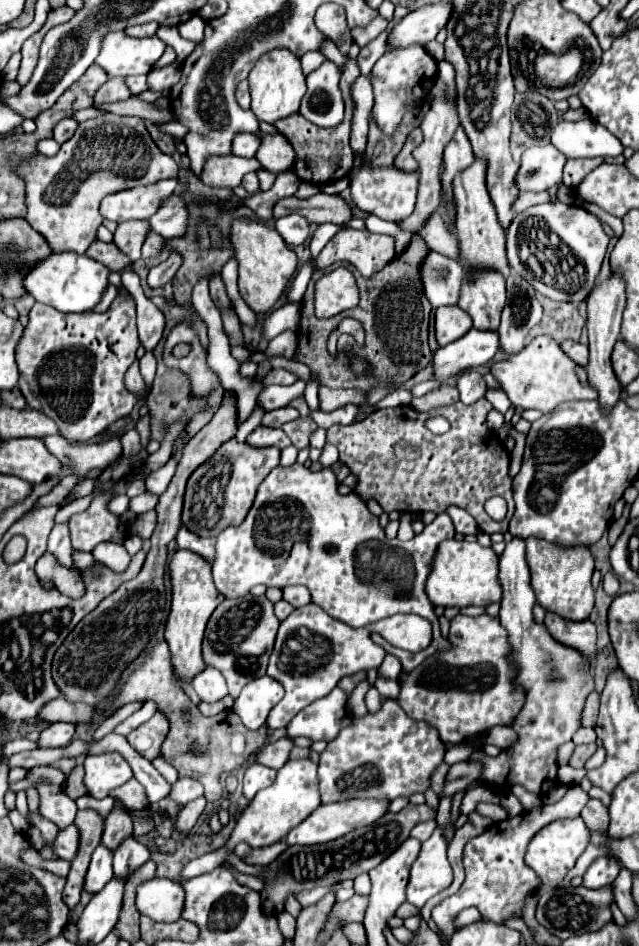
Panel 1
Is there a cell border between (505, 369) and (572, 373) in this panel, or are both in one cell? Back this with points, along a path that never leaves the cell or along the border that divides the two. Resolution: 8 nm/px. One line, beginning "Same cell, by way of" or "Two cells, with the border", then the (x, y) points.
Same cell, by way of (538, 370)

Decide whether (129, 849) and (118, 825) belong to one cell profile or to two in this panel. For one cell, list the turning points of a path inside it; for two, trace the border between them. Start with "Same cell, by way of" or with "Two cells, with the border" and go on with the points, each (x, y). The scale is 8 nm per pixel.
Two cells, with the border (113, 853), (115, 853), (117, 847), (120, 846), (120, 844), (124, 842), (124, 840), (128, 838), (129, 835), (133, 835)

